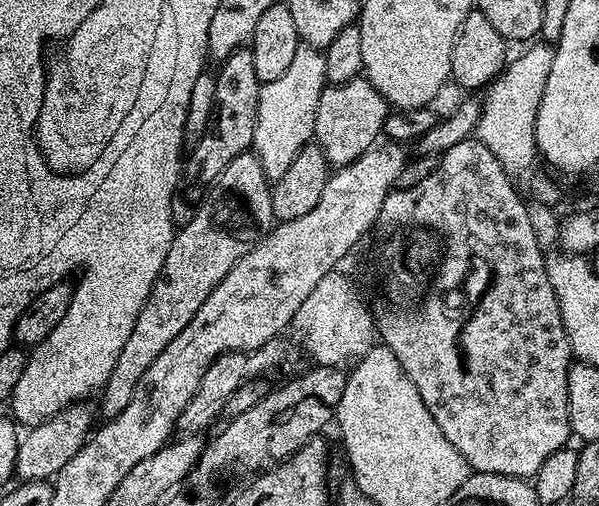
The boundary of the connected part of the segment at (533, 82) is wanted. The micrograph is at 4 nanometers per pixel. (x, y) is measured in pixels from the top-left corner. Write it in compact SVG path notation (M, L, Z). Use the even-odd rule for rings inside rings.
M537 39L522 49L525 50L514 61L512 58L484 90L475 134L476 140L481 141L495 159L499 159L499 167L503 167L505 176L514 179L527 176L533 163L539 159L535 131L543 87L547 87L547 75L551 75L554 46Z

